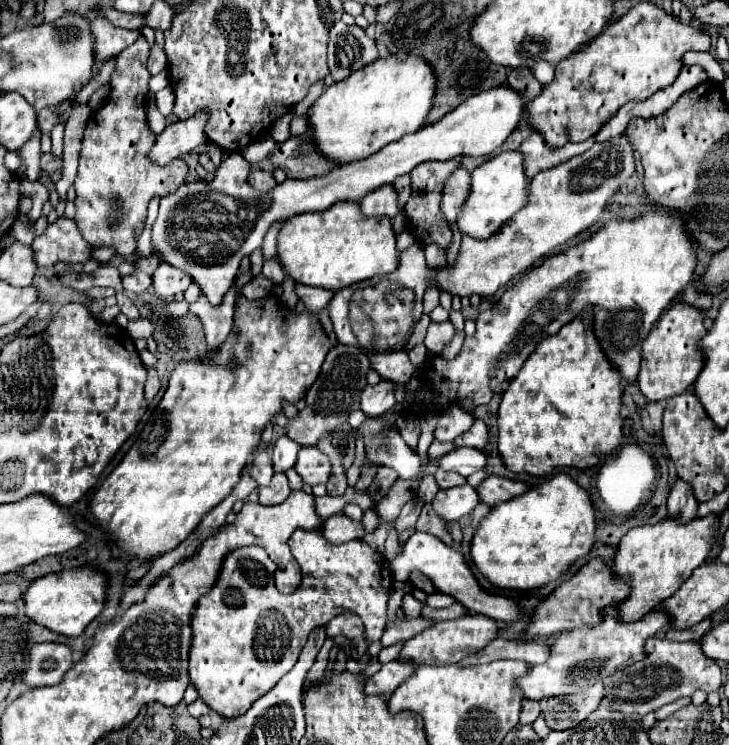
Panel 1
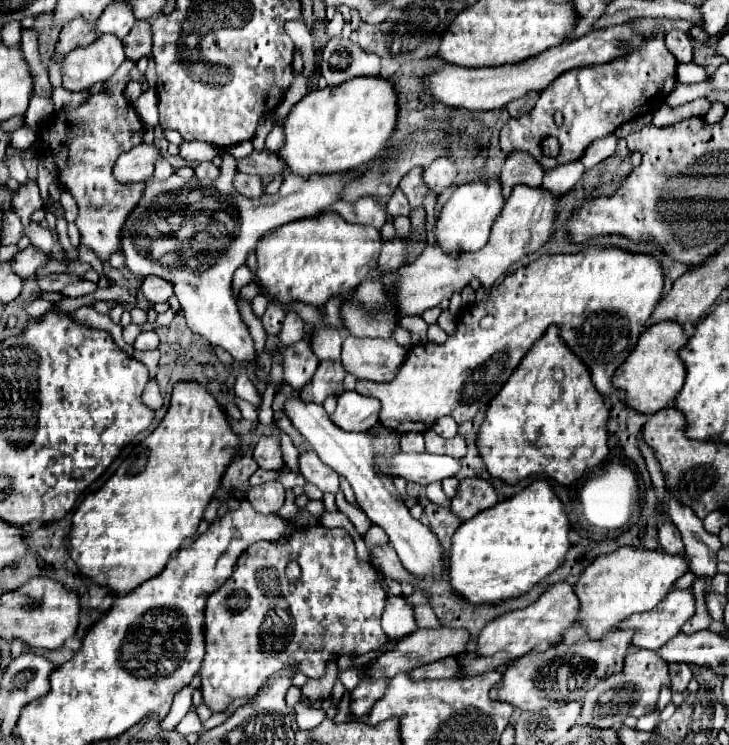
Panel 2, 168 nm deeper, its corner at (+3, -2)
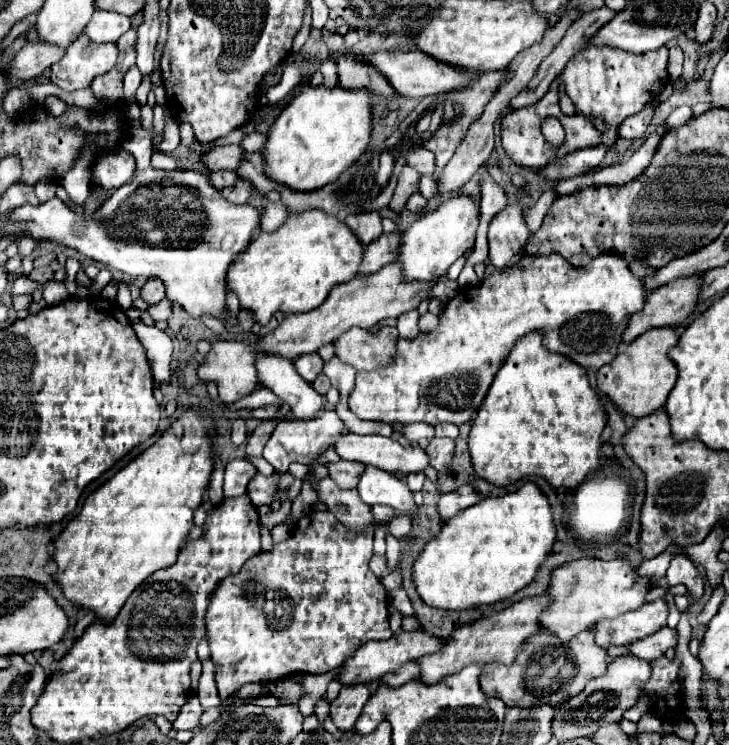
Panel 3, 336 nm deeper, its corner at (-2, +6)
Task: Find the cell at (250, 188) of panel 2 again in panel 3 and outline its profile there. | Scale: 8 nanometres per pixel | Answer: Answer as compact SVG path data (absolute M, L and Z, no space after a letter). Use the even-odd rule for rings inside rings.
M241 178L237 180L237 184L233 188L223 188L221 190L221 196L231 204L245 204L251 198L251 194L253 194L251 182L241 180Z

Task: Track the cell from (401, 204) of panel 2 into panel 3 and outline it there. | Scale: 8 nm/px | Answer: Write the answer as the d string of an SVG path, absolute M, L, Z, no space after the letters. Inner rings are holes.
M417 192L417 194L413 194L411 198L409 198L409 202L407 202L407 210L409 212L413 212L413 214L419 214L419 212L423 212L427 208L427 200Z

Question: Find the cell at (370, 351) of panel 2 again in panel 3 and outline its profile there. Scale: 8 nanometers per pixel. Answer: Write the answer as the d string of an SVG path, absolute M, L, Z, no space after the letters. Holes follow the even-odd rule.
M351 328L343 332L335 342L335 356L351 364L355 370L375 370L391 364L395 356L397 328L383 328L379 334L371 334L363 328Z

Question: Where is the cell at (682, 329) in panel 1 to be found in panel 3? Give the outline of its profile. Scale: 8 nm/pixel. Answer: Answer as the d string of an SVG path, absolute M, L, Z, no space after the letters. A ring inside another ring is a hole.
M653 328L635 338L623 354L615 356L611 364L599 368L597 372L599 392L603 392L623 414L629 414L633 418L643 418L649 416L651 412L661 410L677 382L677 368L667 358L667 350L673 348L677 340L679 336L673 332L673 328Z

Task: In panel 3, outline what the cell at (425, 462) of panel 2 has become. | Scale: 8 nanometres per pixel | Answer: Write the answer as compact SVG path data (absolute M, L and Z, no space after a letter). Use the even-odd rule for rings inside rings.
M347 432L339 436L339 440L335 440L333 446L341 460L373 464L375 468L381 468L385 472L401 470L409 474L409 472L421 472L423 468L429 466L429 456L419 446L415 444L403 446L379 434L359 436Z

